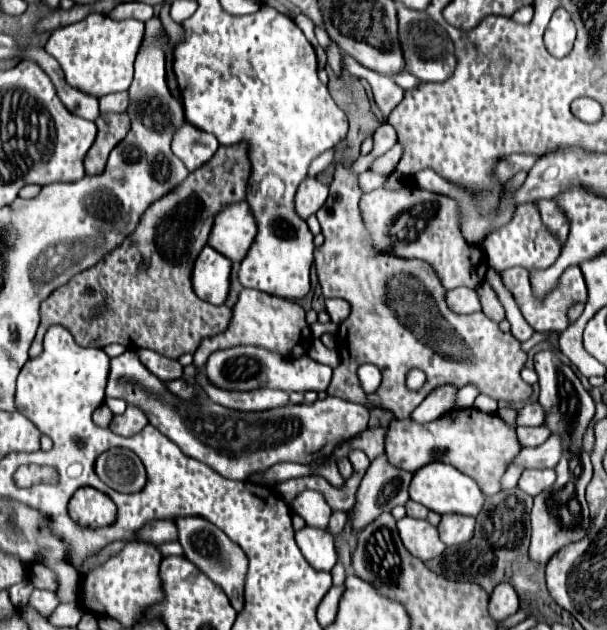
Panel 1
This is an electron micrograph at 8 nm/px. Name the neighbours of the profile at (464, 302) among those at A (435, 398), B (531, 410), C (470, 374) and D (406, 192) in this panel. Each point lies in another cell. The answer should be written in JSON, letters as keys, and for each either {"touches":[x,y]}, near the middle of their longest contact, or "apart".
{"A":"apart","B":"apart","C":{"touches":[455,310]},"D":{"touches":[462,286]}}

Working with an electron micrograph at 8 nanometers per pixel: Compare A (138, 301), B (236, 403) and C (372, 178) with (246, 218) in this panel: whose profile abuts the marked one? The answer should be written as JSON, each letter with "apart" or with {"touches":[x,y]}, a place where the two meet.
{"A":{"touches":[210,231]},"B":"apart","C":"apart"}

